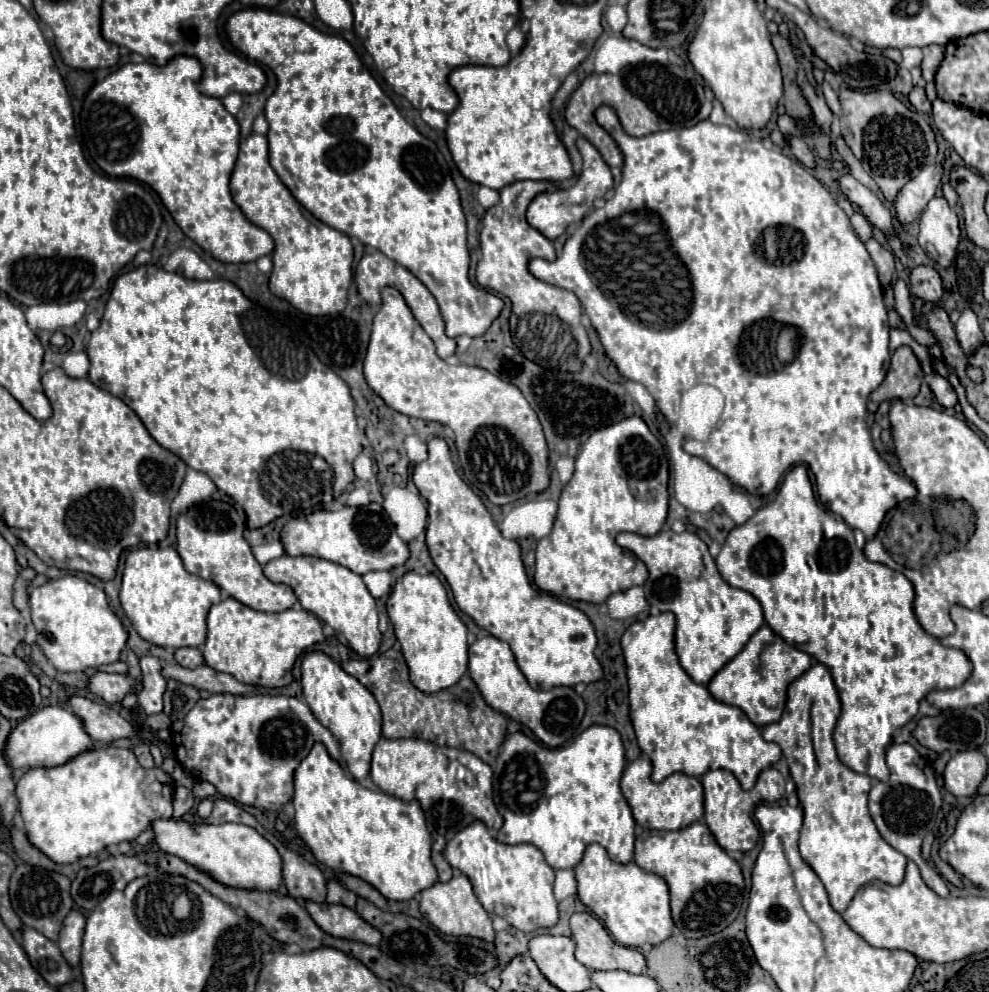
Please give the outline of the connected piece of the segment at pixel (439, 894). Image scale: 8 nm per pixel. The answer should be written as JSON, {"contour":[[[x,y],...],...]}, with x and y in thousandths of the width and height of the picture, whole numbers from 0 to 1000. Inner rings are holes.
{"contour":[[[460,881],[454,889],[442,889],[436,895],[426,899],[426,909],[424,909],[424,919],[448,942],[456,944],[480,944],[492,950],[498,950],[501,940],[496,933],[496,925],[490,919],[490,915],[484,911],[482,903],[478,901],[476,889],[470,881]]]}

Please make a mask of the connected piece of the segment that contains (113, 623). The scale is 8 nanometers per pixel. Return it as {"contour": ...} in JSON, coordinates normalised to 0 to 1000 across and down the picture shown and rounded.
{"contour":[[[78,581],[50,585],[33,593],[29,611],[37,635],[37,651],[60,677],[90,677],[104,669],[114,669],[128,649],[128,637],[110,613],[106,597]]]}

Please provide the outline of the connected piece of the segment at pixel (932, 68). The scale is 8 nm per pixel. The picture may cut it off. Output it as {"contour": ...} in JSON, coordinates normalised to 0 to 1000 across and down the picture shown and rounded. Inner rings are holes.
{"contour":[[[937,46],[933,50],[933,60],[931,60],[931,75],[937,83],[941,83],[945,79],[945,73],[953,60],[956,54],[956,46]]]}

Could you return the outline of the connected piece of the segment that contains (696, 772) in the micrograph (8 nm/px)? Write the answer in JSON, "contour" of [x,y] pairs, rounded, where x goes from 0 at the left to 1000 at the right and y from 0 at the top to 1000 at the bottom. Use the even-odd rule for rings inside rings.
{"contour":[[[678,617],[638,629],[628,643],[628,651],[636,683],[638,728],[648,756],[660,770],[660,788],[668,788],[680,778],[707,784],[715,776],[733,774],[757,796],[769,776],[790,764],[790,754],[771,746],[749,714],[723,706],[711,690],[703,690],[689,673],[683,657],[683,621]]]}

